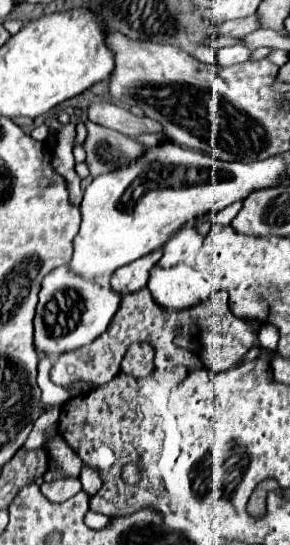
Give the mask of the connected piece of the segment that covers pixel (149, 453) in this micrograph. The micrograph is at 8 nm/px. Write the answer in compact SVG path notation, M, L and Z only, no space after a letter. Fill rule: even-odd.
M159 369L145 379L133 379L125 373L115 375L109 383L69 399L61 407L61 417L57 423L57 433L69 443L69 447L79 453L79 457L87 463L91 451L95 451L101 443L109 445L115 451L115 463L111 471L103 477L103 487L95 497L91 497L89 507L97 513L117 517L129 515L143 507L153 507L159 511L167 511L161 503L159 493L159 459L165 445L165 431L163 431L163 409L167 407L167 397L171 389L183 381L183 377L173 373L163 373ZM125 463L139 463L141 465L141 481L135 487L129 487L121 481L121 467Z

